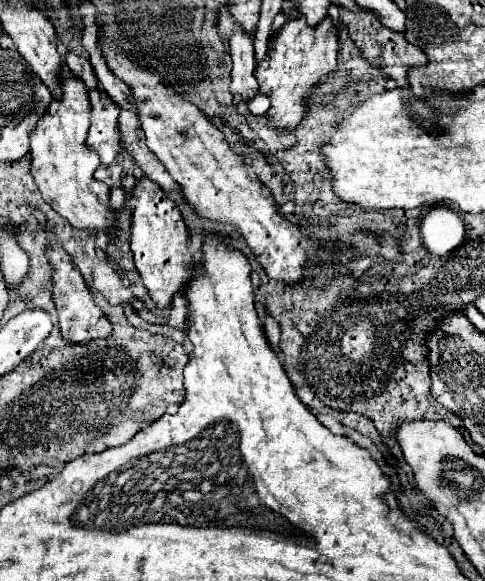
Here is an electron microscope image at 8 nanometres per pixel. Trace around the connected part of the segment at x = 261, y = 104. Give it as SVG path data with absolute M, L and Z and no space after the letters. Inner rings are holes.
M257 91L257 93L253 95L253 99L249 99L247 107L249 107L251 113L265 113L265 111L271 107L271 103L269 103L269 97L267 97L265 93Z

